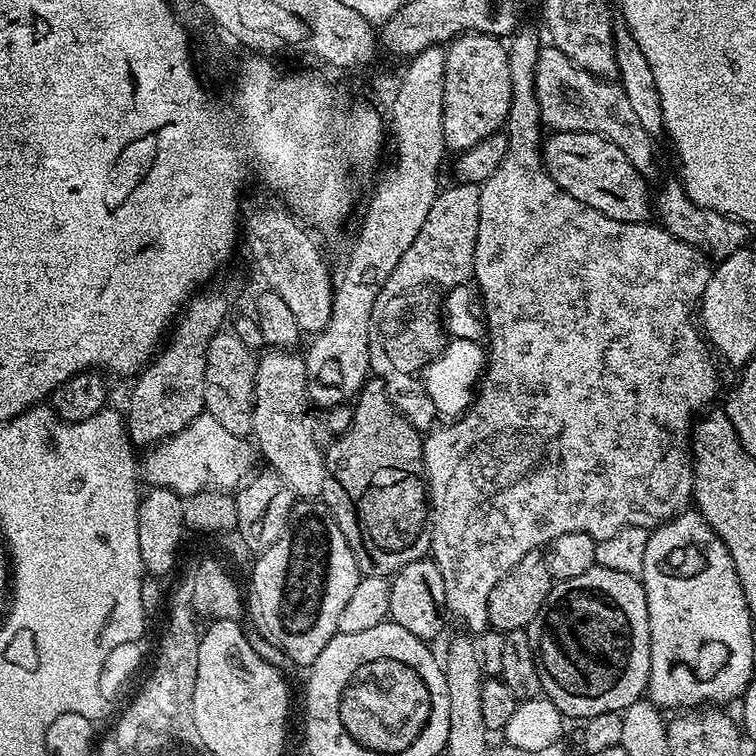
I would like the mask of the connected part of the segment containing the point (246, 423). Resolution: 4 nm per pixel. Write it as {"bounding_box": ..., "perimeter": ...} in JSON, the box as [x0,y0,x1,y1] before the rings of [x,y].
{"bounding_box":[203,331,257,438],"perimeter":[[[219,331],[207,347],[206,382],[203,386],[204,409],[230,434],[244,438],[251,433],[252,428],[257,359],[236,335],[227,332]]]}

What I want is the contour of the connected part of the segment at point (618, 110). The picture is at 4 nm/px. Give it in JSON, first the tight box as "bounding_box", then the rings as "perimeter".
{"bounding_box":[536,46,661,182],"perimeter":[[[551,46],[540,49],[540,57],[536,63],[536,93],[540,118],[545,125],[549,124],[552,132],[593,132],[618,146],[626,158],[644,175],[645,180],[656,182],[661,179],[660,168],[656,165],[656,148],[654,138],[638,122],[626,94],[619,83],[608,78],[601,78],[582,70],[562,50]]]}

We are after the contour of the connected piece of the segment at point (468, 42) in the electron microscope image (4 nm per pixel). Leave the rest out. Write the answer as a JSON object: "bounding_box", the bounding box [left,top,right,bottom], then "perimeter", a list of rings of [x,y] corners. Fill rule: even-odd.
{"bounding_box":[443,33,512,151],"perimeter":[[[465,33],[445,51],[443,78],[443,140],[447,151],[468,151],[507,123],[512,83],[507,47],[497,38]]]}

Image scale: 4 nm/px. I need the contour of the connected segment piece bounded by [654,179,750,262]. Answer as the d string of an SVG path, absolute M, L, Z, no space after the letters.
M679 179L663 184L659 185L660 193L657 196L655 193L654 196L654 216L660 227L665 228L671 236L694 246L712 262L735 256L737 252L749 247L747 245L749 225L741 220L735 220L733 216L723 216L714 210L698 206L688 197L688 192Z

